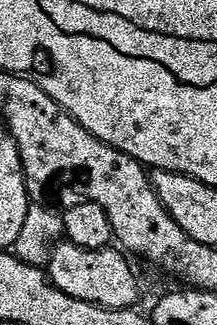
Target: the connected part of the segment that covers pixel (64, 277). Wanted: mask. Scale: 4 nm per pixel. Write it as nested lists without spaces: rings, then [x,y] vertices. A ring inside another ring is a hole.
[[[65,239],[53,248],[53,254],[49,257],[47,280],[56,289],[63,291],[63,295],[71,295],[83,303],[104,309],[133,309],[141,297],[141,281],[128,259],[117,247],[91,251],[75,247],[75,243]]]

